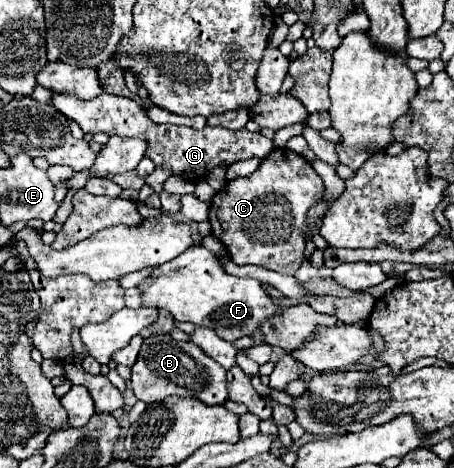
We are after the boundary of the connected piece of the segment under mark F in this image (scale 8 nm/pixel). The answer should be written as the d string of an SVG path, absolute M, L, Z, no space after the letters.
M192 246L178 258L154 268L154 272L140 284L140 290L144 294L144 306L168 310L178 322L208 326L228 342L242 336L254 336L260 324L280 310L258 280L226 274L220 260L202 246Z

